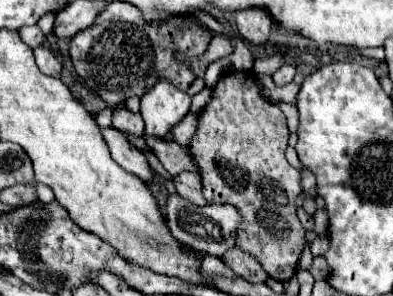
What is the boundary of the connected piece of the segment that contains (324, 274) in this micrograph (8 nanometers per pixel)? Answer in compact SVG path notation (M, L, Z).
M314 258L312 266L310 266L310 274L312 274L316 280L328 280L328 266L326 266L324 258Z

